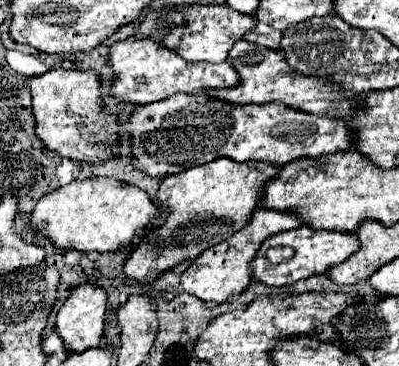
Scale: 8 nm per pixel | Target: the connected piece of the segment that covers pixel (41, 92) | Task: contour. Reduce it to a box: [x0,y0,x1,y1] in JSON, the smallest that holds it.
[23,69,127,161]

